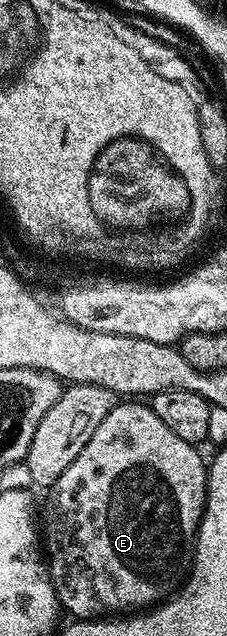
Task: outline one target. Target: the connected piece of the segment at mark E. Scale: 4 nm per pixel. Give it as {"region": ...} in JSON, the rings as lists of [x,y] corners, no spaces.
{"region":[[[116,404],[105,416],[105,420],[93,432],[89,444],[77,456],[60,476],[53,487],[55,493],[55,507],[51,514],[51,531],[45,534],[45,550],[49,555],[49,573],[51,582],[55,585],[55,593],[59,595],[59,604],[64,611],[67,610],[75,620],[107,620],[110,614],[123,614],[126,610],[139,610],[142,606],[154,607],[164,600],[172,597],[175,585],[186,583],[192,569],[193,559],[196,555],[197,539],[200,535],[201,523],[208,507],[209,466],[198,454],[192,443],[181,440],[177,432],[173,432],[158,418],[150,405],[137,406],[129,411],[123,404]]]}

